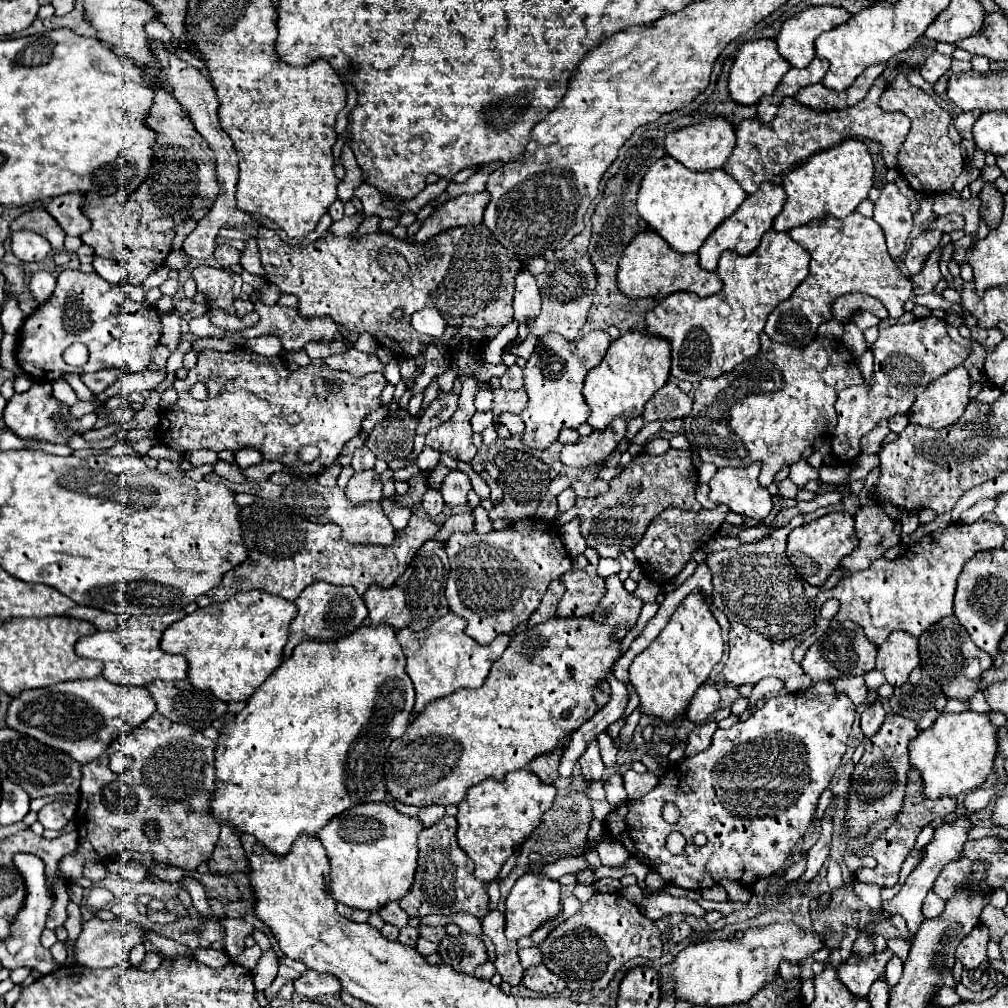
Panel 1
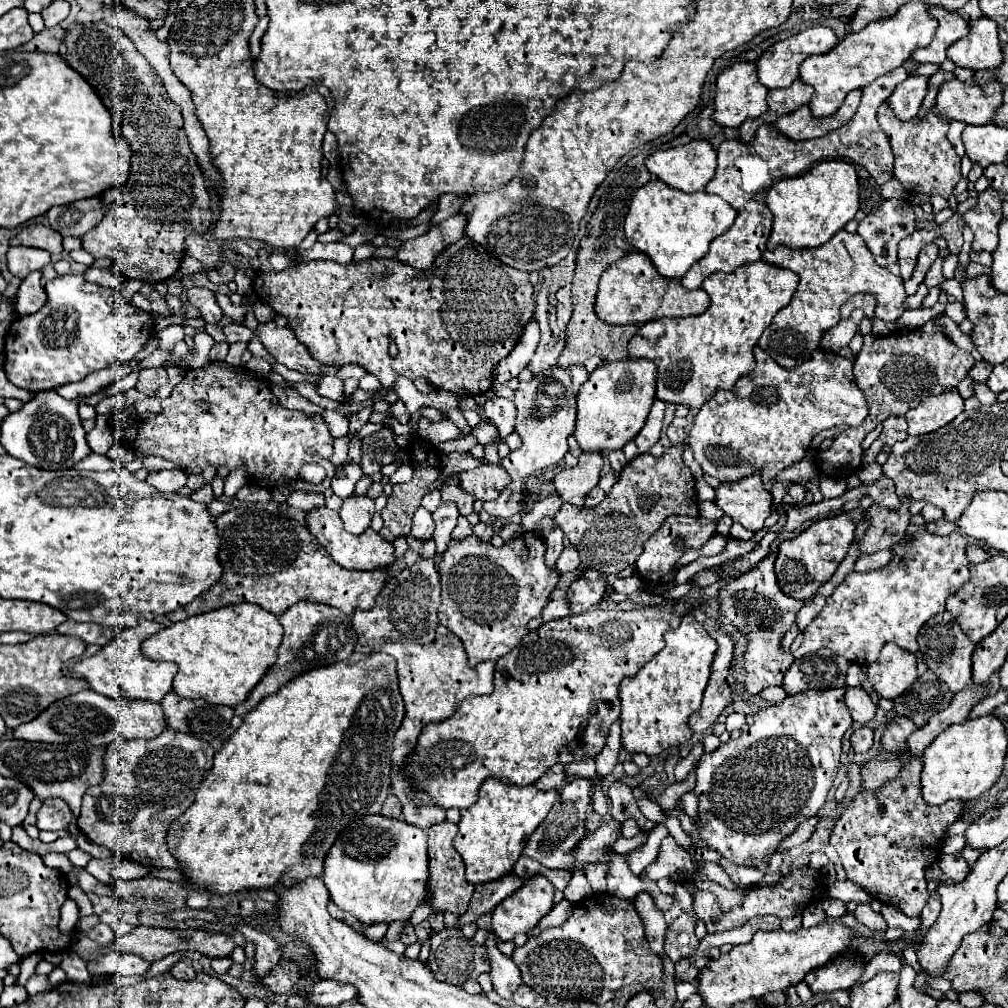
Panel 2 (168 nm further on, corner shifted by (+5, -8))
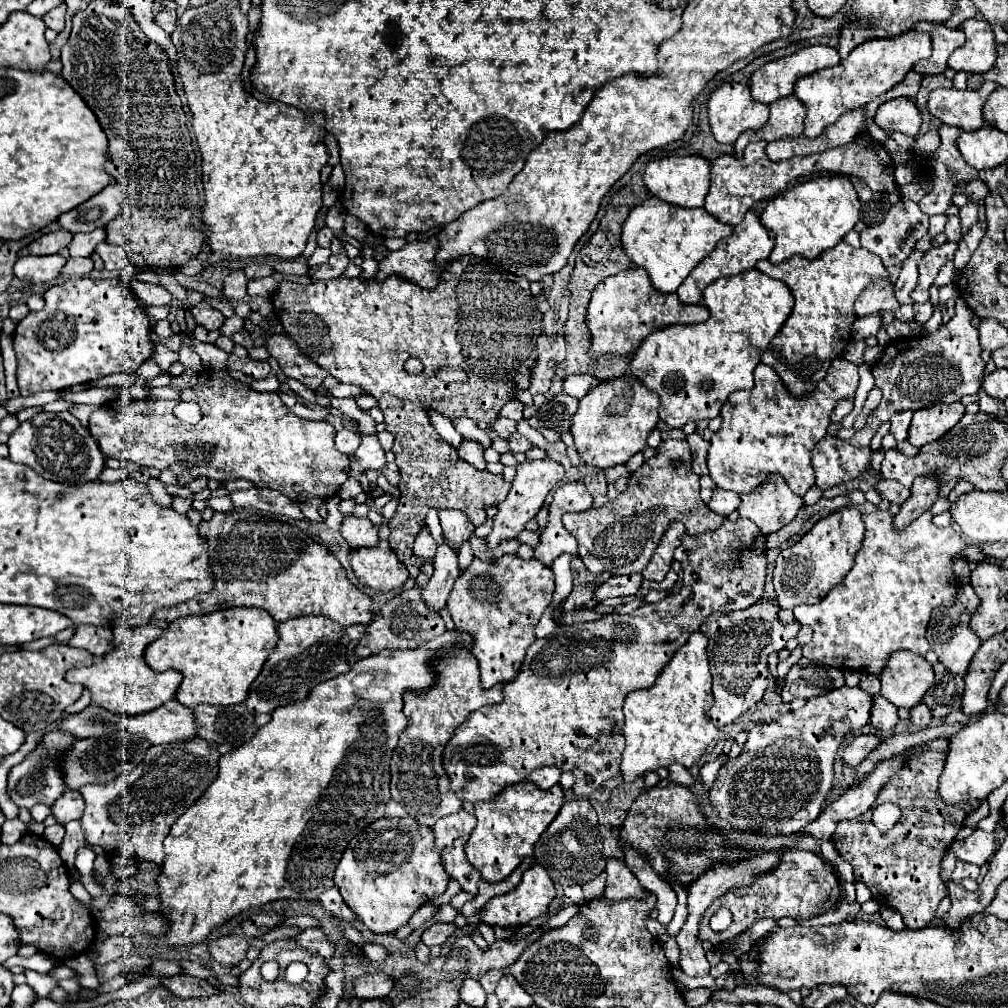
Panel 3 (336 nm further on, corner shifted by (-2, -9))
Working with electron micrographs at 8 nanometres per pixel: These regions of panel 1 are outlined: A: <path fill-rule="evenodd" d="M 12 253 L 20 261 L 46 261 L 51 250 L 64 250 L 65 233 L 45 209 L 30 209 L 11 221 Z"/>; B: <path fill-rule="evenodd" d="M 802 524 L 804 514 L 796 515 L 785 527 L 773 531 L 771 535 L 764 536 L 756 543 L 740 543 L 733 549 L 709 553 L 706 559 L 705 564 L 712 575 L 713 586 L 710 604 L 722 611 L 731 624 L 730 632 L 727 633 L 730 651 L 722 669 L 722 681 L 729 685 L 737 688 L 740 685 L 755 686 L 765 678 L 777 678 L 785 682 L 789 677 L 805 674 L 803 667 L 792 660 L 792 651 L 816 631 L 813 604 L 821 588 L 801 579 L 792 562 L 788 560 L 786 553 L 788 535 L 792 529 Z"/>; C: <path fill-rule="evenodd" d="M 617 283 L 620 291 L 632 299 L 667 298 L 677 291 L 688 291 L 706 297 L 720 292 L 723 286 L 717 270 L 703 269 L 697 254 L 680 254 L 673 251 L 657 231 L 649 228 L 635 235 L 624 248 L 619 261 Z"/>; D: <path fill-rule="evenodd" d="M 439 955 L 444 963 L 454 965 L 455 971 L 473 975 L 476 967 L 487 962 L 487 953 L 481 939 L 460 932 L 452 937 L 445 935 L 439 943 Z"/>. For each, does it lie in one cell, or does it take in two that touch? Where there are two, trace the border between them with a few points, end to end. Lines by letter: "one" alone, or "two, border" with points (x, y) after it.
A: two, border (11, 232), (21, 229), (32, 230), (43, 236), (53, 248)
B: one
C: one
D: one

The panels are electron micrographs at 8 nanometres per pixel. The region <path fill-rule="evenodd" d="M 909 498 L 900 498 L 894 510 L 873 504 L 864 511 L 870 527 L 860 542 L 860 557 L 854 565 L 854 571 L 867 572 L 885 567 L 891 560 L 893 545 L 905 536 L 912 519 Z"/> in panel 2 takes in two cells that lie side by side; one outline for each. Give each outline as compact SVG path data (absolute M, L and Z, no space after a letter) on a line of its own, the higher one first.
M904 497L900 498L899 506L894 510L873 504L864 511L870 527L860 542L861 554L874 554L884 549L891 549L905 536L905 530L912 519L910 503L909 498Z
M884 549L874 554L861 554L853 570L861 573L885 567L891 560L891 557L893 557L892 555L891 549Z

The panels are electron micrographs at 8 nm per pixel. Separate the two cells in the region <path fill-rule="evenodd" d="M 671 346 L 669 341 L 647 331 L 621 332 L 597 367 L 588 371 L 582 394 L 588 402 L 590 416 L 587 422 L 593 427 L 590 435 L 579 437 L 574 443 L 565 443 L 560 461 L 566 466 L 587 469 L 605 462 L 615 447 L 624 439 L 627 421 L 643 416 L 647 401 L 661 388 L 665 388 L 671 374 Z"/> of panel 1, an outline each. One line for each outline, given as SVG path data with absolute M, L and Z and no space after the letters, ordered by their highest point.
M647 331L621 332L597 367L588 371L582 394L588 402L590 416L587 422L594 430L602 431L615 418L625 420L643 416L647 401L661 388L665 388L671 374L671 346L669 341Z
M615 418L602 431L579 437L574 443L565 443L560 451L560 461L566 466L587 469L605 462L615 447L624 439L627 420Z

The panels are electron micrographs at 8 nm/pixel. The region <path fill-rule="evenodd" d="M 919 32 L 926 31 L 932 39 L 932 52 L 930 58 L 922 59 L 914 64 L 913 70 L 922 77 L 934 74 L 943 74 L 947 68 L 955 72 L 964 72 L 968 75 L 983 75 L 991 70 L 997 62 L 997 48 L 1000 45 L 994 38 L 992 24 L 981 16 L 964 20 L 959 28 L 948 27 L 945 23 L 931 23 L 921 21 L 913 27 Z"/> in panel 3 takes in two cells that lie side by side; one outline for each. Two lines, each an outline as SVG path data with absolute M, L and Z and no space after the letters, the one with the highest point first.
M977 16L964 20L959 28L966 36L966 43L950 54L949 69L977 76L989 72L997 62L1000 46L994 38L992 24Z
M921 21L913 27L919 32L926 31L932 39L930 58L922 59L914 64L913 70L922 77L943 74L948 67L950 54L966 43L966 36L960 28L948 27L945 23Z

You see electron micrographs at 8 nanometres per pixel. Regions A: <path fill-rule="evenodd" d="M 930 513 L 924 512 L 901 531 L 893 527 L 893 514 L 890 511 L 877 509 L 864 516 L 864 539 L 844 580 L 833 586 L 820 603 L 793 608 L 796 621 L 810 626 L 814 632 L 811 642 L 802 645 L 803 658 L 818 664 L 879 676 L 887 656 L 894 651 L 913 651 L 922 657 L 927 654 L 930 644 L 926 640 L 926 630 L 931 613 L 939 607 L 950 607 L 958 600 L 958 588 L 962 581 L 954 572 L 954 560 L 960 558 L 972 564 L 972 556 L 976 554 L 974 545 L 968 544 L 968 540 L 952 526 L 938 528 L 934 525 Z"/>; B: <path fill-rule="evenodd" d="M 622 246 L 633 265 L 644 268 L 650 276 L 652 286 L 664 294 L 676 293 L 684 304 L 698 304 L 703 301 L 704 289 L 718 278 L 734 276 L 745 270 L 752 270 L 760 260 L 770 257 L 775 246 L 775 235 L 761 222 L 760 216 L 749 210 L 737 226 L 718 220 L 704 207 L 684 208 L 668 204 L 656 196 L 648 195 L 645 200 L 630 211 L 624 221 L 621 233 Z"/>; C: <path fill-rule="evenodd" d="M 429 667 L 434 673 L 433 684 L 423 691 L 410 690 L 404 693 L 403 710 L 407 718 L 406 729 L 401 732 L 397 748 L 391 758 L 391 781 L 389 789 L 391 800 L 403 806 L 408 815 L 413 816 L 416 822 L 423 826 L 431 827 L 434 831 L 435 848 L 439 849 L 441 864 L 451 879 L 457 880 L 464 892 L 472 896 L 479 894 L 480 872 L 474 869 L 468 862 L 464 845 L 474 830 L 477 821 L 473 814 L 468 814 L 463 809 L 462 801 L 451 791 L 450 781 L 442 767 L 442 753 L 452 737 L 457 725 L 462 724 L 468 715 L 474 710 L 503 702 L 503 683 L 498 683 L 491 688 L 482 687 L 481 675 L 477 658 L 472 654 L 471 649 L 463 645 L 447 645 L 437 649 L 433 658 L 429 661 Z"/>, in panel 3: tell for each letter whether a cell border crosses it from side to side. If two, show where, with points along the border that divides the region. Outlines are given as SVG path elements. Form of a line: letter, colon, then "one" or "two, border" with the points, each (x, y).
A: one
B: two, border (733, 227), (731, 232), (722, 237), (717, 242), (715, 248), (681, 282), (676, 292)
C: two, border (462, 809), (455, 813), (444, 815), (431, 827)

